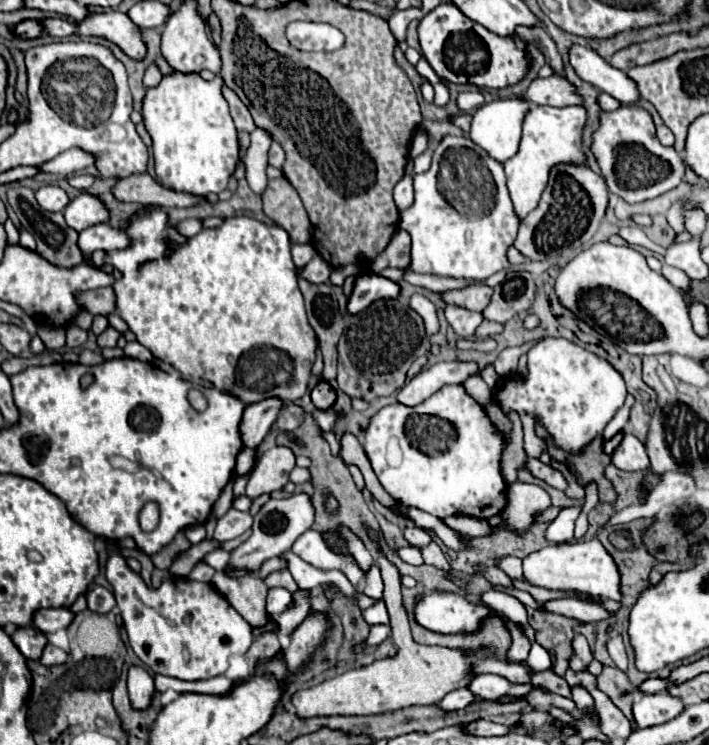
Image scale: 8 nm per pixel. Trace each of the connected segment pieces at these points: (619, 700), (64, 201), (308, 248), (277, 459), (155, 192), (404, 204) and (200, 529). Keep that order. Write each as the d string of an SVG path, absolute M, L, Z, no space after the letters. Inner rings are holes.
M604 665L602 673L596 677L596 687L612 699L612 703L632 721L632 727L636 729L634 719L632 719L632 701L634 701L632 693L634 693L634 687L628 681L626 673L622 673L616 667L606 667Z
M44 185L44 187L40 187L36 191L36 201L40 203L42 209L52 211L52 213L62 211L70 203L66 191L60 189L60 187L56 187L56 185Z
M306 243L306 245L292 245L292 257L294 257L294 265L296 267L304 267L314 255L316 255L316 251L314 251L314 247L310 243Z
M290 447L268 449L260 457L254 471L250 473L250 479L246 485L246 497L256 499L264 493L284 489L292 469L294 469L294 453L290 451Z
M148 173L118 179L112 187L112 195L118 201L132 201L132 203L160 205L160 207L192 207L192 205L202 203L200 197L164 189Z
M414 173L412 175L404 175L404 179L394 187L394 201L398 205L398 209L408 209L414 203Z
M197 525L185 529L186 538L192 543L197 544L206 536L206 529L204 525ZM191 530L191 531L190 531Z

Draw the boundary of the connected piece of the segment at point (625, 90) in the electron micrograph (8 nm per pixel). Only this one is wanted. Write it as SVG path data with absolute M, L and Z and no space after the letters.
M570 45L568 55L570 55L568 61L580 79L596 85L600 91L612 95L624 105L638 101L636 83L628 79L624 71L614 69L610 63L606 63L594 49L582 45Z

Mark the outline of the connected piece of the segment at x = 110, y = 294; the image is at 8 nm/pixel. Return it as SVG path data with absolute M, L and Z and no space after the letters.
M110 287L104 289L92 289L86 293L78 293L78 305L82 309L90 311L92 315L108 315L114 311L114 291Z

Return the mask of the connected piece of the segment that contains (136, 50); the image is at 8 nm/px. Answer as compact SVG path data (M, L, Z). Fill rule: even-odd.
M108 11L108 13L92 13L86 21L68 21L68 19L46 19L44 29L54 37L102 37L116 43L130 59L144 61L146 43L142 41L142 31L136 27L126 13Z

